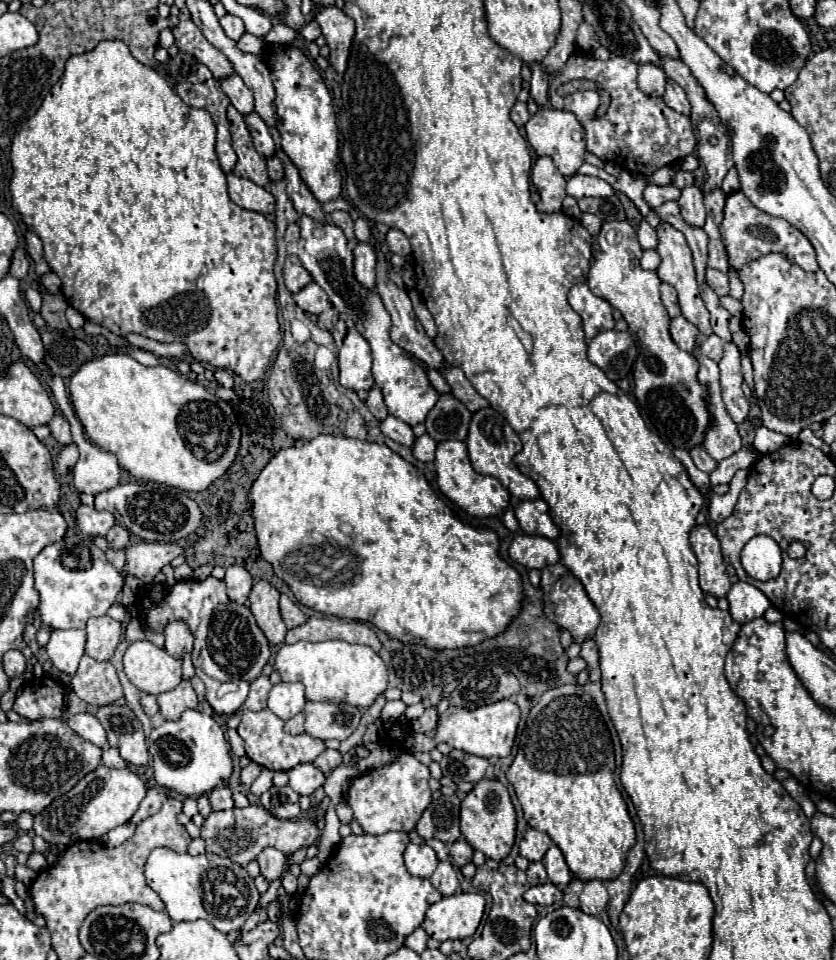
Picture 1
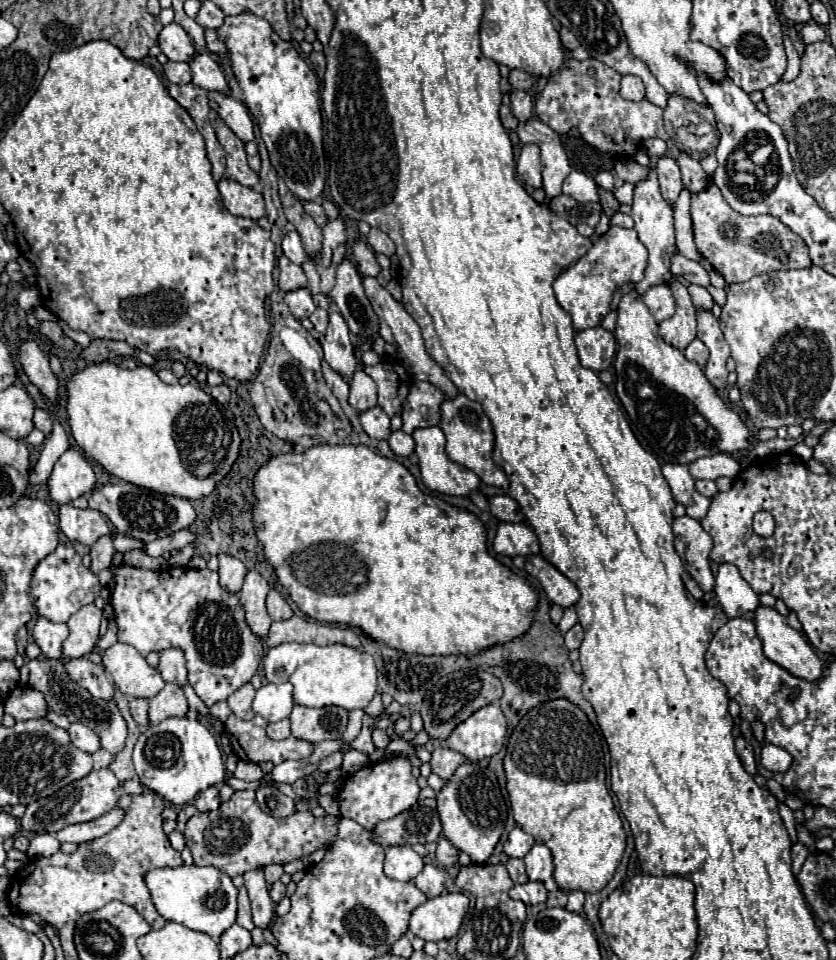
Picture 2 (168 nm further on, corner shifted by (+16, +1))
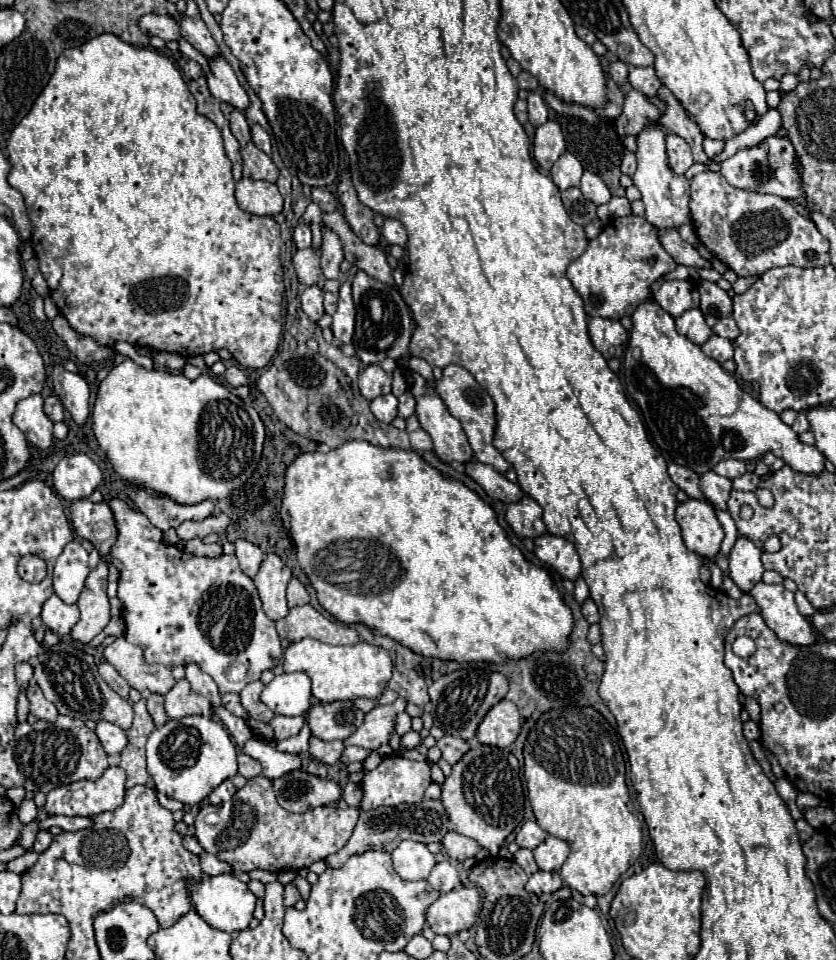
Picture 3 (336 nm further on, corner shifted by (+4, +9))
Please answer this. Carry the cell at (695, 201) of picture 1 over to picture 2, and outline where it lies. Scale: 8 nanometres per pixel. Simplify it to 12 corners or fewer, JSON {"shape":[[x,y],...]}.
{"shape":[[658,158],[660,190],[676,202],[682,190],[680,168],[674,158]]}

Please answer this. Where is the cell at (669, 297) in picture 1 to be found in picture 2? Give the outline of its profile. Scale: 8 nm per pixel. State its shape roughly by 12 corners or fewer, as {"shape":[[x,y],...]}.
{"shape":[[668,284],[648,288],[642,300],[656,322],[674,316]]}

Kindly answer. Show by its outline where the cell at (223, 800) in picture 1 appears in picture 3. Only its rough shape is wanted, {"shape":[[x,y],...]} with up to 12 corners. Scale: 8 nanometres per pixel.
{"shape":[[232,780],[210,792],[210,804],[222,804],[236,792]]}

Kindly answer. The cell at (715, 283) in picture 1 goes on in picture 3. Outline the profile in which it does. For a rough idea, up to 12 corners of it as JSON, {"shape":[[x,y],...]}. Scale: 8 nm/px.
{"shape":[[660,230],[664,250],[690,268],[712,268],[678,230]]}

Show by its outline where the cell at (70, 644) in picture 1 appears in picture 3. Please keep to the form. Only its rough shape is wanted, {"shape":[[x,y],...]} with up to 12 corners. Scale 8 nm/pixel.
{"shape":[[56,594],[42,606],[42,620],[54,634],[66,636],[80,620],[78,606]]}

